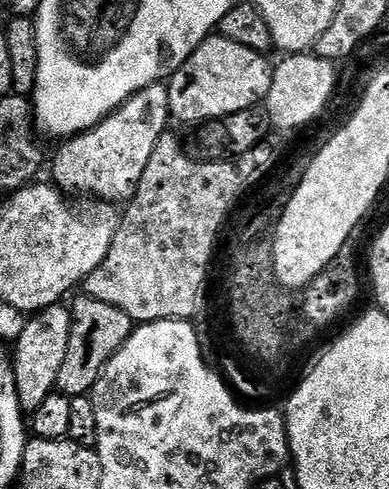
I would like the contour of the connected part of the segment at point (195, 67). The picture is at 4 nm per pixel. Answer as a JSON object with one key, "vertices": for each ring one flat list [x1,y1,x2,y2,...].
{"vertices":[[209,36,207,40,202,43,197,50,188,57,186,64,182,64,182,68,178,68,176,73,172,75,170,81,167,83,168,95,170,96,170,112,172,113,172,118,175,121,180,122,192,122,191,124,199,124,202,122,209,122,215,118,225,118,231,114,237,114,243,110,250,110,256,107,259,107,261,103,267,99,268,93,270,92,270,84,272,83,272,71,274,69,273,63,268,63,269,59,265,55,254,52,250,48,246,48,242,44,238,44,234,40,223,36]]}

